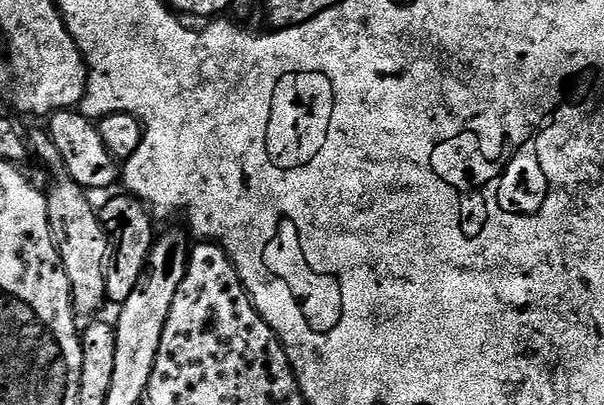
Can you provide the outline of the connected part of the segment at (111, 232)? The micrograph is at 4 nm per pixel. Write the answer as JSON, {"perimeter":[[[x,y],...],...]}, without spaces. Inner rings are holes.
{"perimeter":[[[123,194],[108,200],[104,208],[99,209],[100,220],[108,233],[108,273],[106,274],[106,290],[108,300],[119,306],[130,298],[134,286],[138,286],[138,278],[148,266],[148,256],[152,252],[154,235],[152,236],[152,220],[149,209],[141,204],[135,196]]]}

